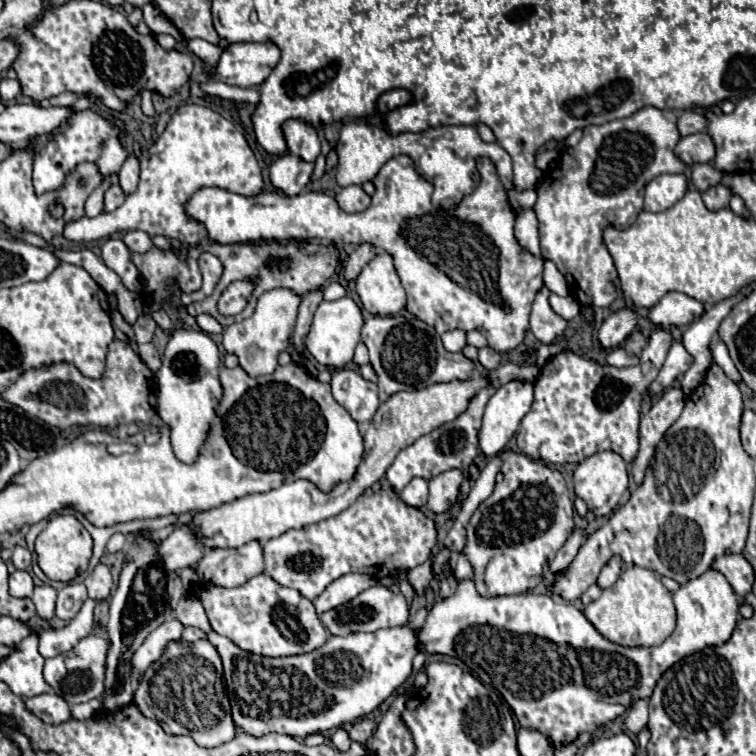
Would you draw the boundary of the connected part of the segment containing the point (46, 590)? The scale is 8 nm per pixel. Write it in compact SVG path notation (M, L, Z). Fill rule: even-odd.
M36 586L32 594L32 602L36 604L36 610L42 618L51 620L55 615L56 595L50 586Z

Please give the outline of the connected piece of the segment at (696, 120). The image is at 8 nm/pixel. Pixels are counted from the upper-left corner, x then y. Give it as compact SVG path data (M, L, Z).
M682 110L676 126L678 126L680 136L688 136L688 134L704 132L704 130L706 130L706 120L704 120L704 116L698 114L696 110Z

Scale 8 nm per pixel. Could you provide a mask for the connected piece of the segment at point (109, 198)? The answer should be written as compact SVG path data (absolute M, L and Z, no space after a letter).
M110 186L106 190L106 194L104 194L104 212L116 210L124 202L124 198L126 198L126 194L124 194L124 190L120 186Z

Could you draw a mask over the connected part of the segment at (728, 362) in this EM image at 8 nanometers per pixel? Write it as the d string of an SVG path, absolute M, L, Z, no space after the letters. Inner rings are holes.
M716 338L716 342L710 346L710 352L712 352L714 362L720 364L720 368L722 368L734 382L738 382L738 380L740 380L740 374L736 372L736 366L732 364L732 358L730 358L730 354L728 354L728 348L726 348L726 344L724 344L720 338Z

